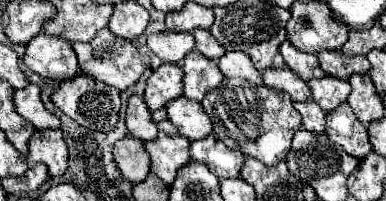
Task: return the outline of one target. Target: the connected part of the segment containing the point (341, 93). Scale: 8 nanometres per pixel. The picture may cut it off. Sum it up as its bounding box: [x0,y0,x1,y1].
[309,76,351,112]

